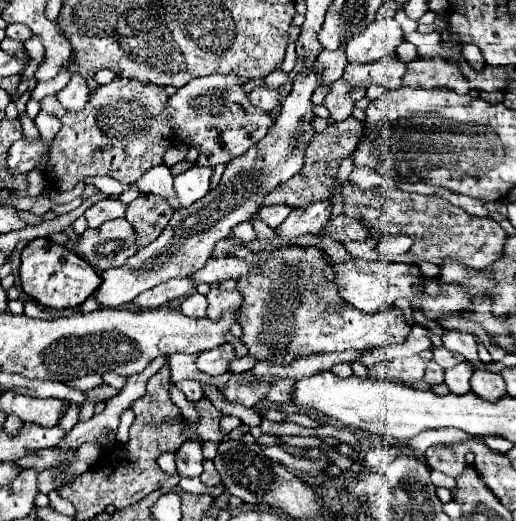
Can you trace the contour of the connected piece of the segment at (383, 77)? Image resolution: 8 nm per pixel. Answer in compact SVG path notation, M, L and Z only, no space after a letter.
M387 57L375 63L367 65L355 65L349 63L345 67L343 79L351 83L351 87L363 87L369 85L383 85L385 89L397 89L401 87L401 77L407 73L407 65L401 63L397 57Z

